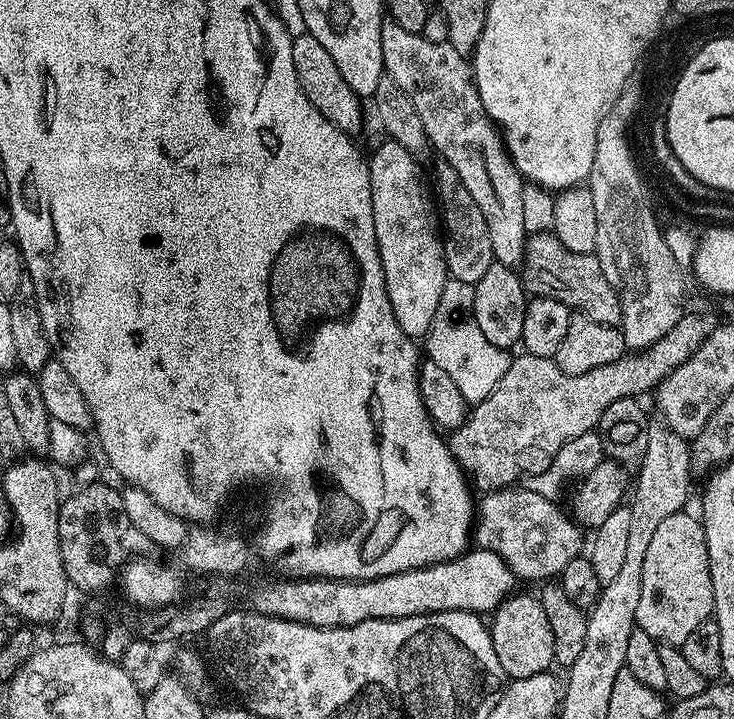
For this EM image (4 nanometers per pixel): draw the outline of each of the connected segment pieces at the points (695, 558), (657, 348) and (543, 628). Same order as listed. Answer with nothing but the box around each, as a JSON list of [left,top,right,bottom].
[[636,510,714,645],[447,311,717,494],[490,594,554,680]]

